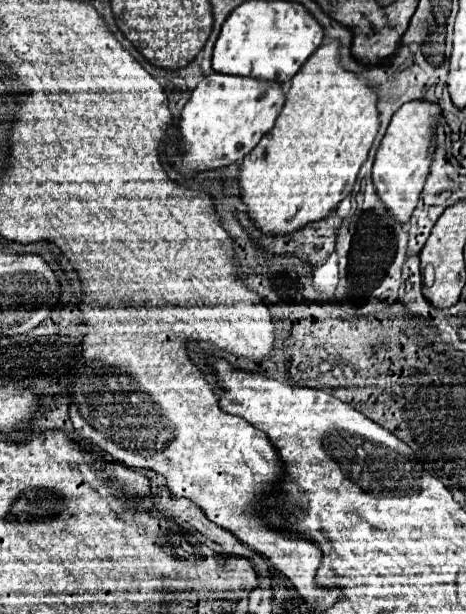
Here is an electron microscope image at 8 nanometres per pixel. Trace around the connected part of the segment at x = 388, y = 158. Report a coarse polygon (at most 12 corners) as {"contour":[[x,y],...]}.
{"contour":[[408,101],[376,151],[372,181],[406,223],[426,185],[442,109]]}

